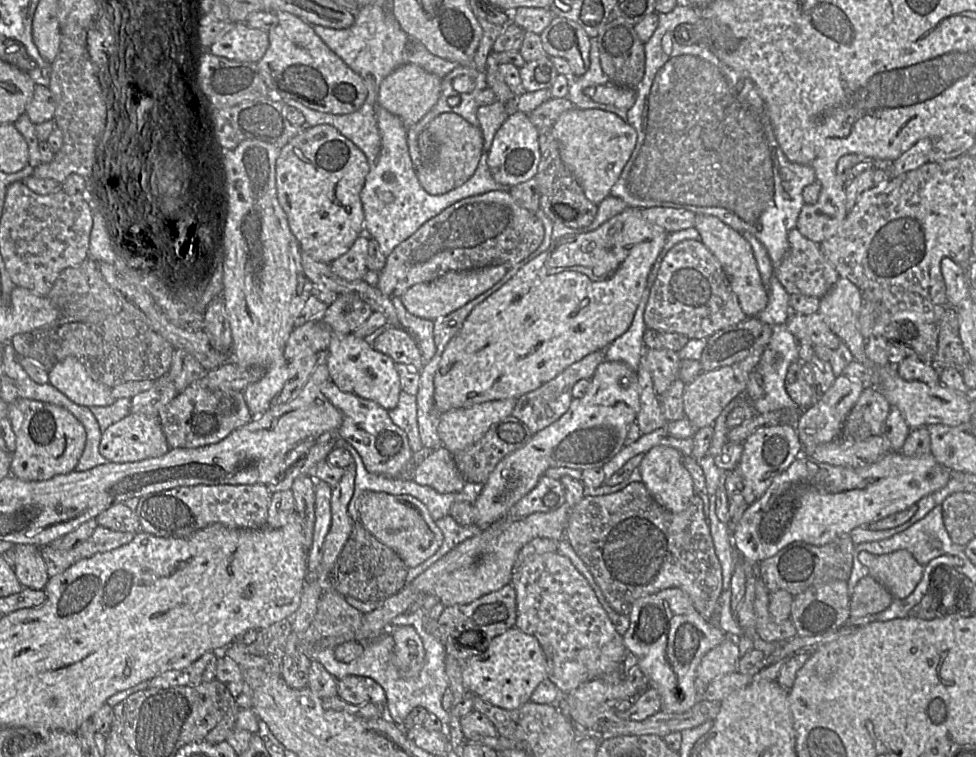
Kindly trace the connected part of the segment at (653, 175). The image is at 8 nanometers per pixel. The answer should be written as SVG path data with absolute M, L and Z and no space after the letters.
M657 26L651 38L644 43L645 72L636 89L636 99L642 99L644 103L642 112L642 131L645 134L645 137L643 144L641 148L635 148L633 151L631 158L624 167L619 179L611 188L610 196L622 199L628 207L632 208L660 207L659 204L656 204L653 201L669 202L679 204L678 206L671 206L671 208L674 209L686 209L696 214L715 216L740 233L749 232L754 235L754 237L756 237L766 248L773 265L779 263L789 249L788 233L789 231L796 229L800 211L803 205L806 204L802 192L806 186L816 182L814 170L811 167L809 168L805 165L793 163L786 158L778 145L769 121L765 103L756 87L752 89L754 89L755 94L759 98L759 118L740 102L742 101L742 91L743 85L745 85L746 75L724 64L704 45L676 45L675 36L672 36L672 33L668 33L664 36L663 49L663 40L661 42L661 36L659 40L657 40L657 37L655 36L658 29Z

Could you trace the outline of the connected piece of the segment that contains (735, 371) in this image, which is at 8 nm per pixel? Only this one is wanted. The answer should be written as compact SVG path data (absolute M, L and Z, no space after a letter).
M757 350L744 360L730 366L702 372L693 382L685 385L683 407L685 417L697 428L713 425L725 406L745 394L749 374L756 368L763 350Z

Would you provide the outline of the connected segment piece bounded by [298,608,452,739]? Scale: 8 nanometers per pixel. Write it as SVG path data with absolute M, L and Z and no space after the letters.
M409 608L406 613L403 613L393 619L390 627L397 626L412 626L420 636L426 655L426 662L420 671L419 675L412 679L403 679L393 663L393 648L394 641L391 634L388 632L377 640L366 642L364 652L357 659L349 663L338 661L333 649L320 648L319 644L322 640L303 643L298 638L298 645L302 647L304 652L311 660L316 660L321 663L324 668L338 680L346 676L361 676L369 677L377 682L386 693L386 703L384 705L385 717L391 722L402 726L405 718L415 707L423 707L431 714L435 715L442 722L442 733L448 739L447 725L452 716L448 710L442 706L443 695L449 688L449 678L446 672L446 651L443 644L433 635L431 635L423 625L424 609Z

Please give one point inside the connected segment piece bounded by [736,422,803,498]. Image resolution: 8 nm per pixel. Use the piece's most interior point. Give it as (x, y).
(770, 450)

